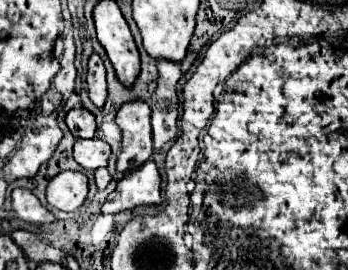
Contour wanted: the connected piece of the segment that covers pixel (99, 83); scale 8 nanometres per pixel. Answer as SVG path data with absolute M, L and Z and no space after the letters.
M94 52L90 56L90 62L88 62L88 94L90 94L90 100L94 102L94 106L104 106L106 102L106 96L108 96L108 90L106 90L106 70L104 70L104 64L102 64L102 58Z

